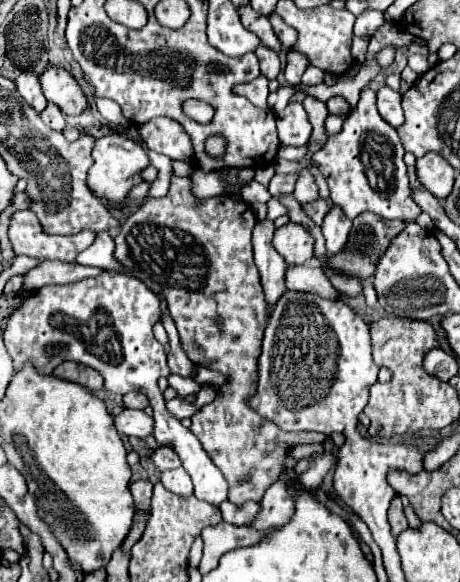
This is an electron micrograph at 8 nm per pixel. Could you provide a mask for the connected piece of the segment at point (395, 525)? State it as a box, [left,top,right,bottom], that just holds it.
[388,496,408,536]

